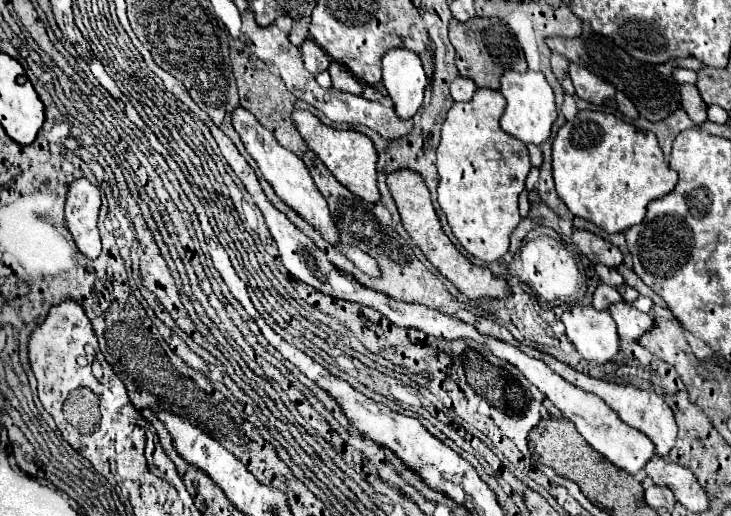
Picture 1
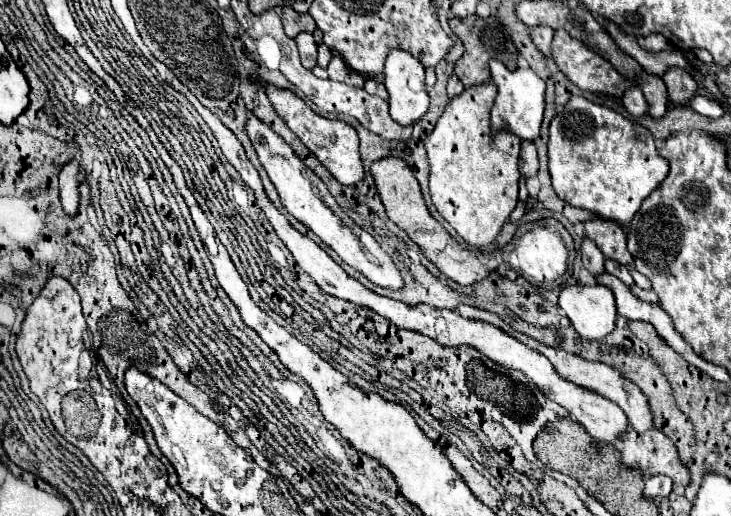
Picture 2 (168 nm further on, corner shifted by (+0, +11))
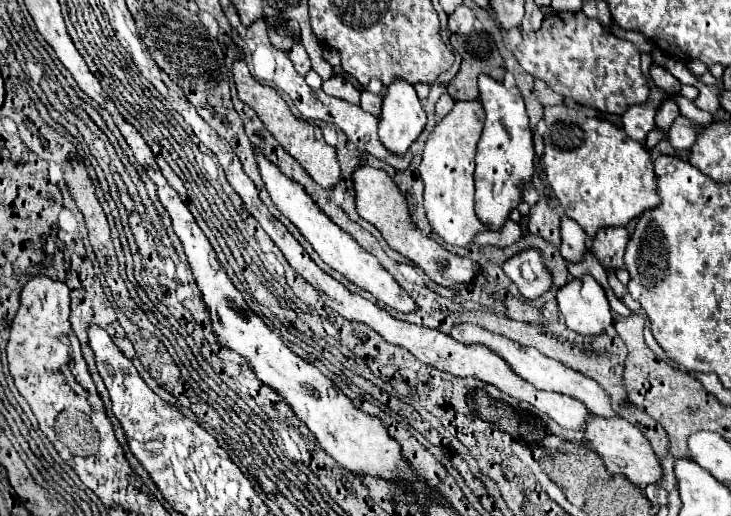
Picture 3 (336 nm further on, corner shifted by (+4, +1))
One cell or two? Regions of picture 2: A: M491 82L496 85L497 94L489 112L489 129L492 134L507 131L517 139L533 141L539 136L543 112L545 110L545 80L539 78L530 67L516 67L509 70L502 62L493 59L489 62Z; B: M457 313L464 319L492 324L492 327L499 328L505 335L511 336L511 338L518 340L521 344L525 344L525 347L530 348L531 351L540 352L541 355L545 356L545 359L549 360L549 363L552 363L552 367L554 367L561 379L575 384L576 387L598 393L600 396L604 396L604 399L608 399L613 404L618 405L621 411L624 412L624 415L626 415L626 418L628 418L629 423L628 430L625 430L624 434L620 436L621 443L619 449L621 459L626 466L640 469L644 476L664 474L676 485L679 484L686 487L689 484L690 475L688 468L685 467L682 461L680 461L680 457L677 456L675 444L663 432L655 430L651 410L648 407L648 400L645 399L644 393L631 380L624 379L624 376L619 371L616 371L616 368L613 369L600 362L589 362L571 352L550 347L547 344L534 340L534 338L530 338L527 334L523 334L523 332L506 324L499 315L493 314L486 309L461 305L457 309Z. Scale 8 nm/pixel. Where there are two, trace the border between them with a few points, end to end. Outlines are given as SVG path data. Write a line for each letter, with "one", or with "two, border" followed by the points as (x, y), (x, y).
A: one
B: two, border (629, 427), (631, 426), (637, 431), (645, 431), (648, 428), (654, 429)

